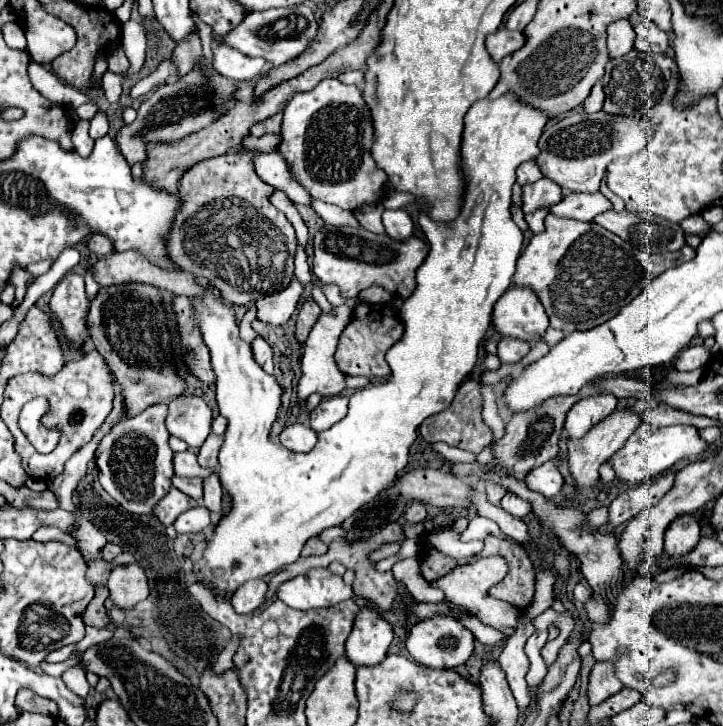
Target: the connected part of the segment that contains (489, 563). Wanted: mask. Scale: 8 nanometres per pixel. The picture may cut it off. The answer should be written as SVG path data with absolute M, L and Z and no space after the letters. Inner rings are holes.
M489 556L489 558L481 558L481 560L473 562L473 564L457 566L449 574L445 574L441 580L437 580L433 584L445 592L445 598L449 602L467 608L483 624L493 626L493 628L497 628L497 630L501 630L501 632L505 632L505 634L511 636L515 632L515 626L517 626L517 620L519 620L519 612L515 612L511 608L511 604L503 604L501 600L495 600L495 598L487 596L487 590L493 584L497 584L499 580L503 580L507 576L507 570L509 570L509 564L507 564L505 558L501 558L501 556Z

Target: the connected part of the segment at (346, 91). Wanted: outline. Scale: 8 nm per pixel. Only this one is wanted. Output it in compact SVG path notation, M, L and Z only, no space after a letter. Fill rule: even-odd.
M327 78L321 80L321 84L317 84L313 90L299 92L283 110L283 146L279 152L291 166L299 184L303 184L315 198L335 204L343 210L355 210L365 202L379 202L383 198L385 172L379 172L369 156L371 140L371 120L367 116L367 104L363 102L359 86L347 86L335 78Z

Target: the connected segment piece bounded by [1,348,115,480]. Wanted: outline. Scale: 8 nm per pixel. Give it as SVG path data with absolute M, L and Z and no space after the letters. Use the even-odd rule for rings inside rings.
M95 348L89 350L87 354L83 354L79 360L67 362L63 366L63 370L53 378L45 378L35 372L11 378L5 388L5 398L1 404L1 418L3 418L5 426L11 430L11 434L15 436L15 452L19 454L25 472L39 480L51 480L51 478L63 474L65 462L97 434L97 430L109 416L109 412L113 408L113 398L115 398L113 378L109 374L105 360L99 356L99 352ZM37 396L45 396L49 400L49 412L41 418L43 426L59 430L59 434L61 434L57 448L51 454L33 452L31 444L27 442L27 438L23 436L23 432L17 426L17 418L19 418L23 404Z

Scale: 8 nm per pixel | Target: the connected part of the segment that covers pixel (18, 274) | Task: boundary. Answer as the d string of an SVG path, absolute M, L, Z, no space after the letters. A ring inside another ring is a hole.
M17 266L17 268L11 270L9 284L15 286L15 300L11 302L11 308L13 308L13 310L17 310L19 304L23 302L23 296L25 296L25 292L27 292L27 286L29 286L31 280L33 280L33 274L31 274L27 268L19 268L19 266Z

